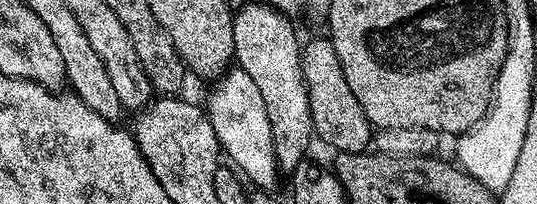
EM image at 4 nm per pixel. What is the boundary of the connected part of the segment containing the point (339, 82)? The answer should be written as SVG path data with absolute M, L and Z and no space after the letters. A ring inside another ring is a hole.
M328 36L313 38L301 47L301 71L307 88L307 96L311 104L311 120L313 132L318 139L322 138L334 151L343 154L360 154L371 146L371 127L363 108L359 108L359 100L355 100L355 92L347 88L347 76L343 76L343 64L339 64L339 56L335 52L335 44Z

